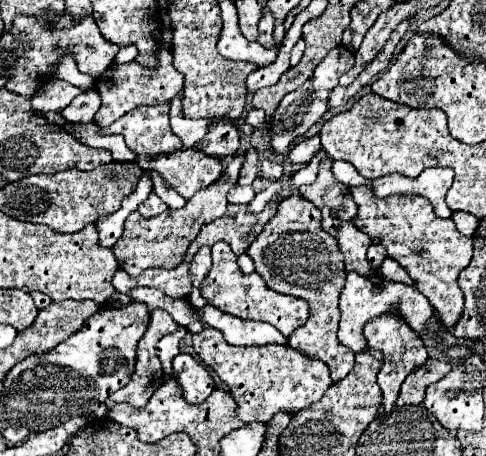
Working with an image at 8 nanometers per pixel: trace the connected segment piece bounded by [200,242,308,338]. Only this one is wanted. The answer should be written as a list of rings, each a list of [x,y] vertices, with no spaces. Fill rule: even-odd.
[[[216,242],[212,246],[212,270],[202,282],[202,296],[208,300],[208,304],[216,306],[218,310],[224,310],[226,314],[232,314],[236,318],[244,320],[258,320],[258,322],[268,322],[276,326],[286,338],[300,328],[308,320],[308,304],[300,298],[278,294],[266,286],[266,282],[252,272],[250,276],[240,274],[238,270],[238,258],[232,254],[230,246],[226,242]]]

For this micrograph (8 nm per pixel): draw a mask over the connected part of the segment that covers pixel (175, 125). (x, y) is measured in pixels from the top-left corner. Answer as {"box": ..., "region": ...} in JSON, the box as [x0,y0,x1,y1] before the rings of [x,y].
{"box":[169,91,216,148],"region":[[[181,91],[178,93],[178,96],[175,96],[170,101],[169,121],[172,130],[174,130],[178,136],[182,136],[180,140],[184,142],[184,148],[190,148],[190,146],[194,146],[198,140],[201,140],[207,134],[208,126],[216,119],[201,118],[192,120],[184,118],[184,114],[180,112],[180,103],[183,97],[184,94],[183,91]]]}

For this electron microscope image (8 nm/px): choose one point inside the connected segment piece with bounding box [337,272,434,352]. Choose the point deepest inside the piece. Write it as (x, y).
(359, 302)

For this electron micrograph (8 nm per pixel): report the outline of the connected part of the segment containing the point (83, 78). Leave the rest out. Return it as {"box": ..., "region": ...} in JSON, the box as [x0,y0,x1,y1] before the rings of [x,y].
{"box":[56,54,94,90],"region":[[[64,54],[62,62],[60,62],[56,68],[58,68],[58,70],[56,70],[56,78],[62,78],[62,80],[66,80],[66,82],[70,82],[70,84],[82,88],[82,90],[84,90],[84,88],[90,88],[92,82],[94,82],[90,76],[82,74],[82,72],[76,68],[76,62],[72,60],[70,54]]]}

